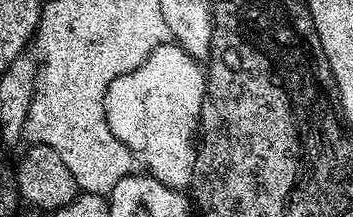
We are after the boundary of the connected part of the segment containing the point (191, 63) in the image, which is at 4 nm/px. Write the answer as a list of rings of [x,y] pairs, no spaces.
[[[166,41],[161,45],[157,46],[153,50],[147,59],[149,67],[145,67],[145,119],[141,119],[141,123],[137,123],[137,127],[141,127],[141,131],[112,131],[119,139],[123,141],[125,145],[132,151],[136,156],[143,157],[147,167],[146,170],[153,175],[157,180],[163,181],[165,185],[177,190],[186,190],[193,182],[194,175],[194,163],[197,160],[197,149],[196,144],[199,139],[200,124],[201,124],[201,113],[202,103],[205,100],[207,94],[207,75],[204,68],[200,65],[200,62],[190,57],[190,55],[181,48],[178,44],[171,41]]]

